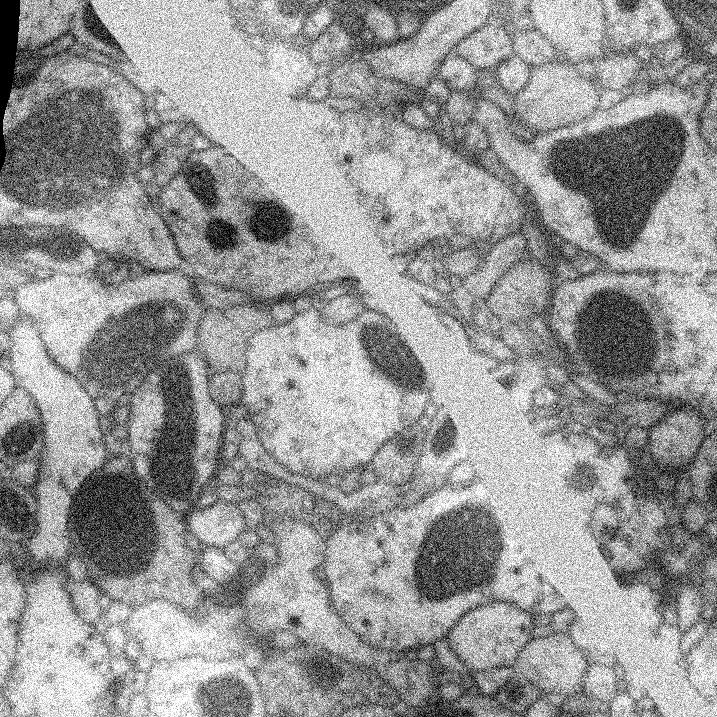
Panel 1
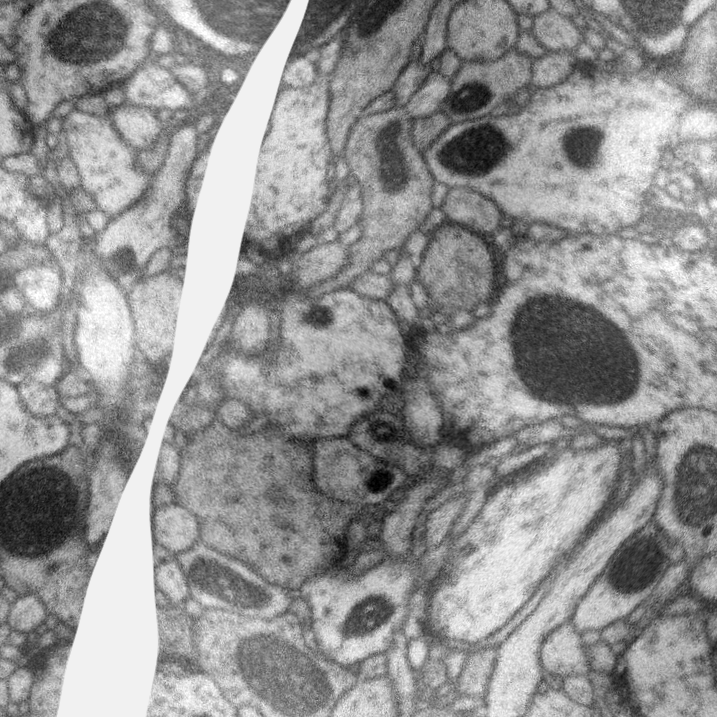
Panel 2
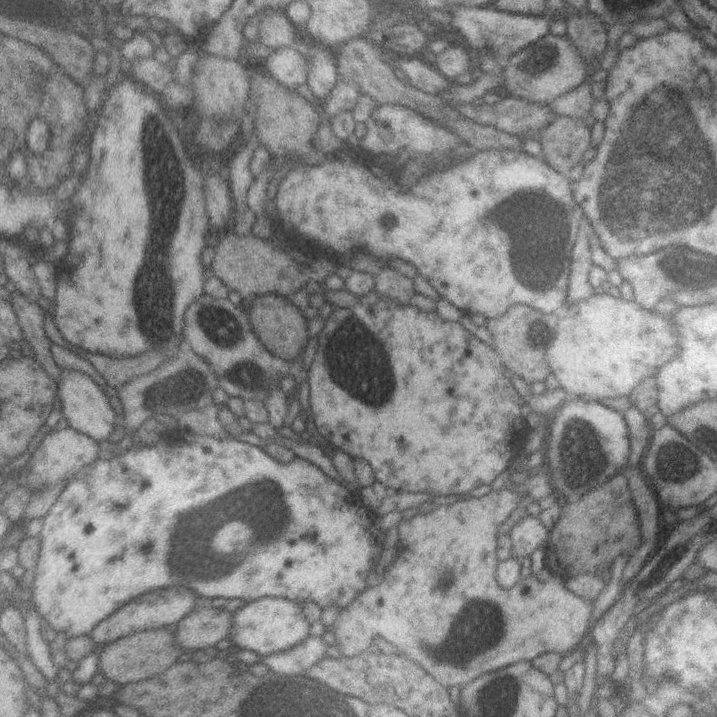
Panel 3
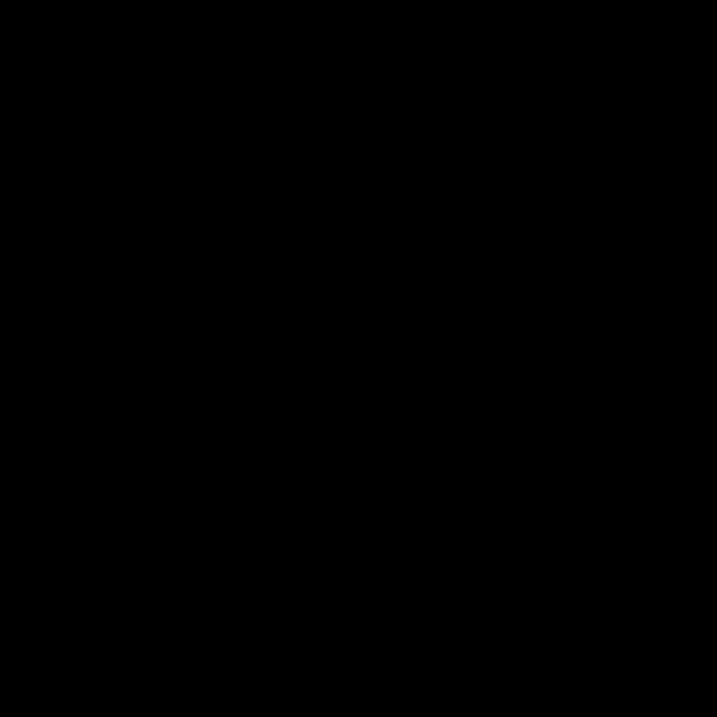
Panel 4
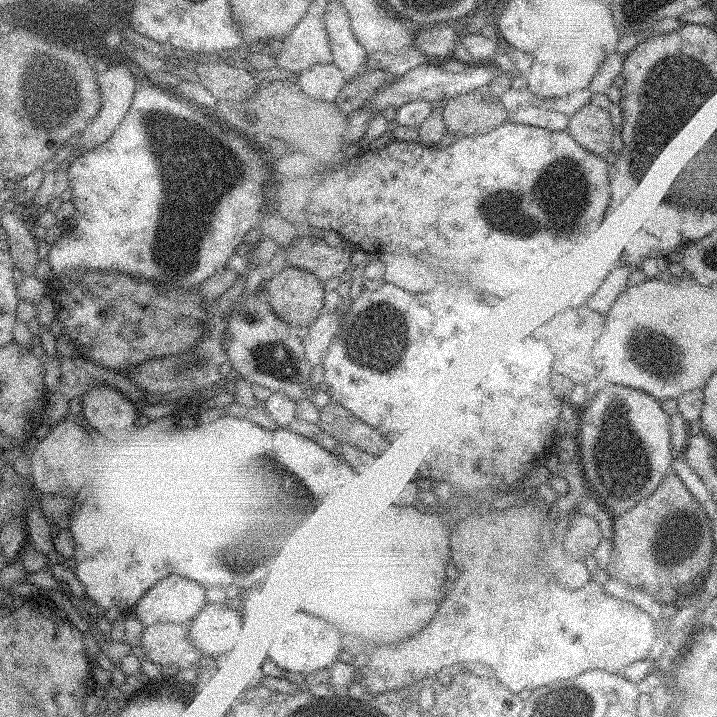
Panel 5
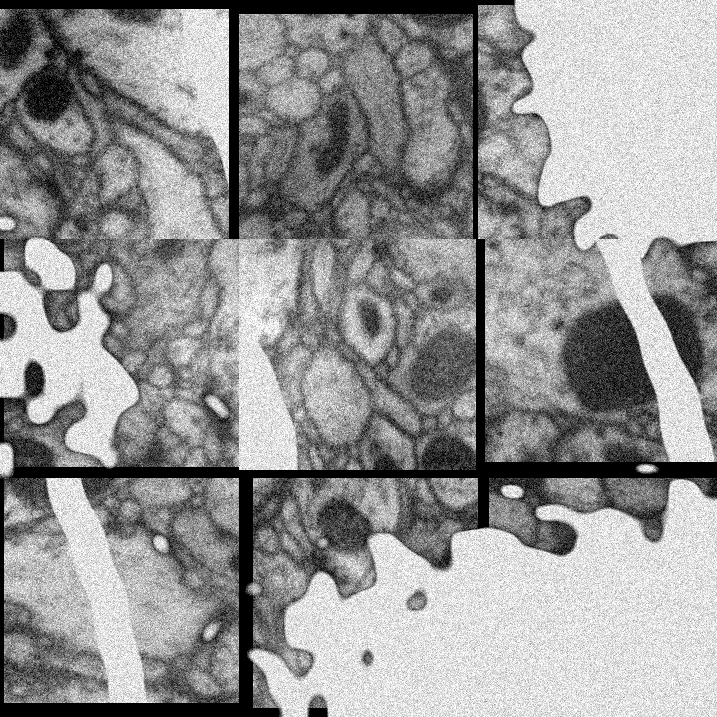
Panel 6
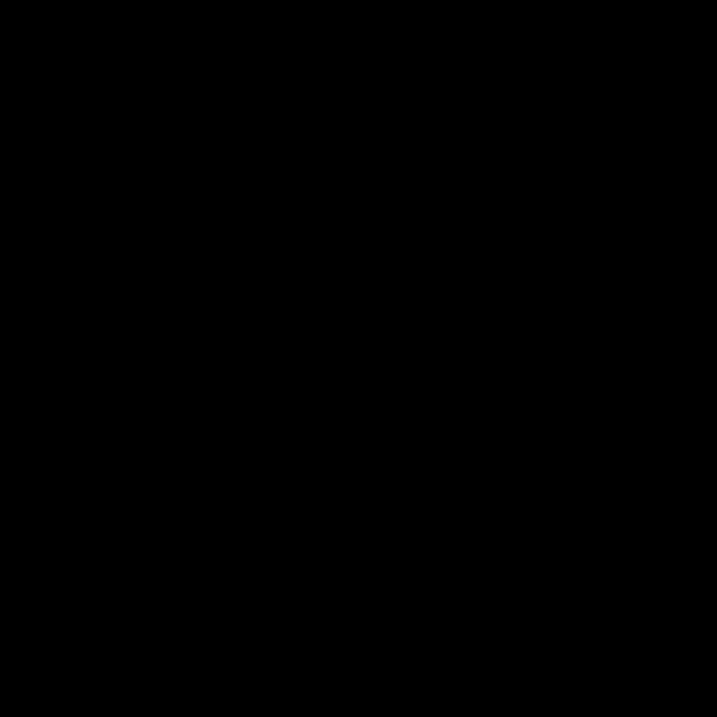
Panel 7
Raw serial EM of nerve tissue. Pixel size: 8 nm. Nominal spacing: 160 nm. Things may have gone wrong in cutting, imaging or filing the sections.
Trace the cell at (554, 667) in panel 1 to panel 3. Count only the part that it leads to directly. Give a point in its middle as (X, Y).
(205, 629)

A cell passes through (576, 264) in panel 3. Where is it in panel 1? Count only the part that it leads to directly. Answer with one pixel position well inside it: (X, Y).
(212, 297)

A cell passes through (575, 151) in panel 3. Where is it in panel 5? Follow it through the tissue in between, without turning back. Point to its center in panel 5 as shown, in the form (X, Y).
(591, 127)

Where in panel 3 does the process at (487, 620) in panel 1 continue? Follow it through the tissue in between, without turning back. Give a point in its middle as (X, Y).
(271, 625)

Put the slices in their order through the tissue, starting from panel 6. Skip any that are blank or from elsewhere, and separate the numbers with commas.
6, 2, 1, 5, 3

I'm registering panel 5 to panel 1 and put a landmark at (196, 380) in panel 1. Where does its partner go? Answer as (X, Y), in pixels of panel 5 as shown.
(592, 385)

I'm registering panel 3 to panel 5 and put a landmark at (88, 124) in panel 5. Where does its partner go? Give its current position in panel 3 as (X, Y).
(69, 119)

